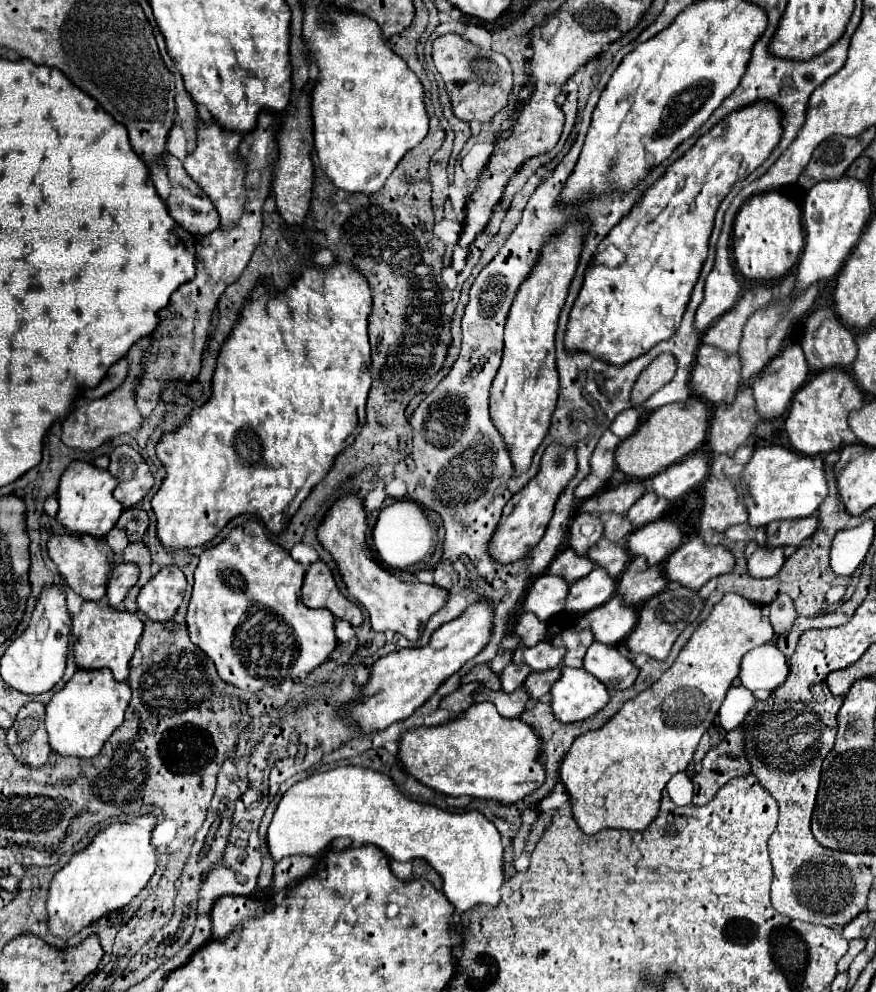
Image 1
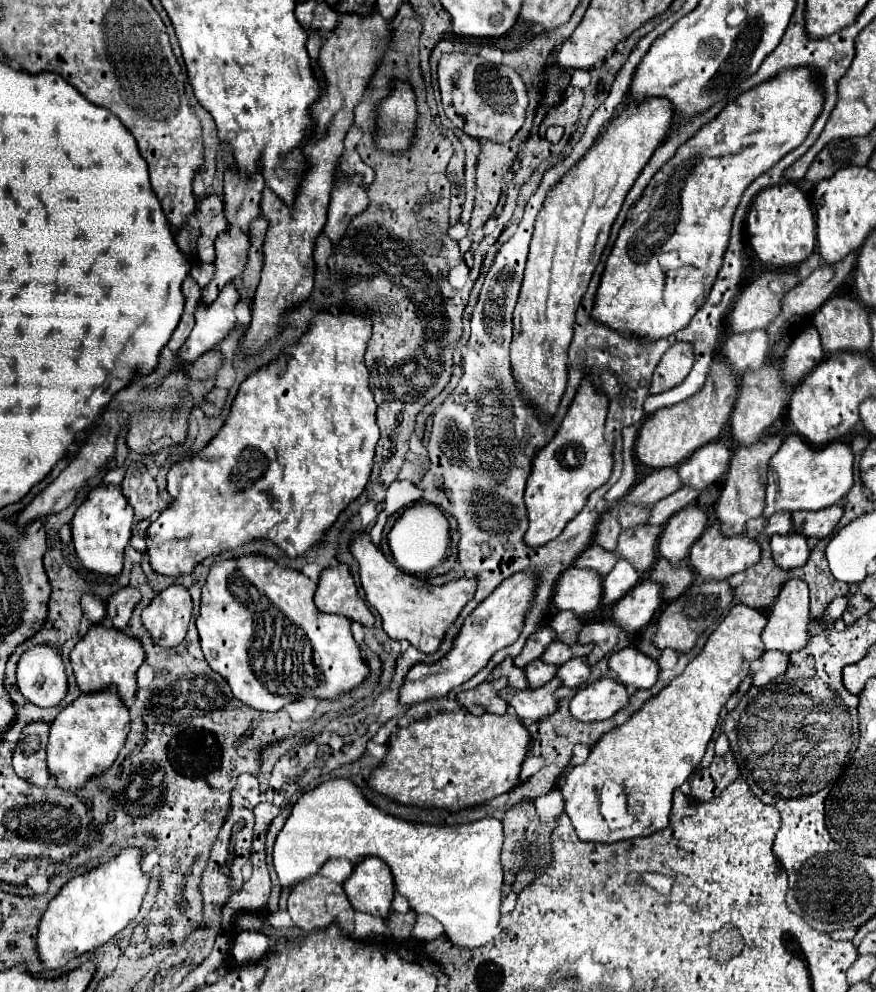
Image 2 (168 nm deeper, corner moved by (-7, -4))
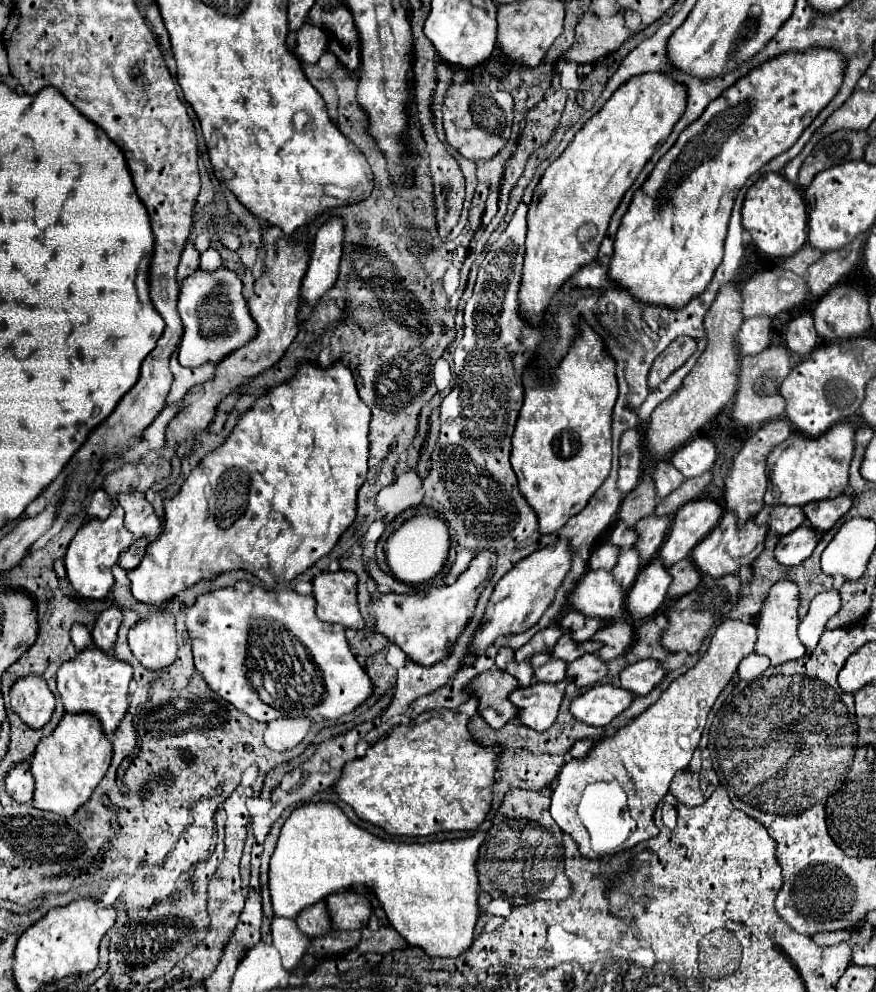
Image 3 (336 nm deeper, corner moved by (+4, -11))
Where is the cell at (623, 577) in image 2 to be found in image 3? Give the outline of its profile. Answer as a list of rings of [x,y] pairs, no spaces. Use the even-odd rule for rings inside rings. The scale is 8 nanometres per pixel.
[[[633,548],[623,550],[623,552],[619,554],[619,560],[617,560],[615,568],[613,568],[615,582],[617,582],[621,588],[629,590],[631,584],[635,582],[637,574],[639,574],[639,568],[641,568],[641,562],[639,562],[637,552],[635,552]]]

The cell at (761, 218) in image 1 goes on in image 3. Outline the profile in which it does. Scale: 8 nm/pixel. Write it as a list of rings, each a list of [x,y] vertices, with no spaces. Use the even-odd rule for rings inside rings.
[[[781,174],[761,176],[745,194],[743,228],[751,234],[753,244],[771,258],[789,258],[807,242],[807,210],[799,190]]]

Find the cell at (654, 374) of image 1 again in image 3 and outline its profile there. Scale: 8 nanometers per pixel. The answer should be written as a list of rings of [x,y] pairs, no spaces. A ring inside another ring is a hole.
[[[679,336],[679,338],[675,338],[675,340],[655,358],[655,362],[653,362],[651,370],[649,370],[649,378],[647,378],[649,390],[655,390],[655,388],[657,388],[661,382],[665,382],[675,370],[679,370],[679,368],[687,362],[687,358],[695,352],[695,348],[697,348],[697,344],[695,344],[693,338],[689,338],[689,336]]]

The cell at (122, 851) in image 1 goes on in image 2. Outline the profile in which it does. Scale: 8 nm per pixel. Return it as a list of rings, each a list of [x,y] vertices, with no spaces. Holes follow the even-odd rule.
[[[122,849],[110,863],[70,879],[50,901],[36,935],[38,955],[46,969],[60,969],[82,953],[94,951],[120,933],[140,911],[148,875],[140,871],[140,849]]]

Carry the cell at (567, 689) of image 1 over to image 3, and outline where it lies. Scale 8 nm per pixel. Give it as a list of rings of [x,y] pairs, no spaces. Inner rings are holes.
[[[599,684],[571,702],[571,714],[589,726],[607,726],[633,700],[633,694],[611,684]]]

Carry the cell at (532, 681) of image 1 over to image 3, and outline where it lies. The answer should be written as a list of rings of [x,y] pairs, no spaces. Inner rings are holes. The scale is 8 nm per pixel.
[[[585,654],[579,660],[567,664],[567,678],[571,678],[579,688],[599,682],[605,674],[607,674],[607,666],[595,654]]]

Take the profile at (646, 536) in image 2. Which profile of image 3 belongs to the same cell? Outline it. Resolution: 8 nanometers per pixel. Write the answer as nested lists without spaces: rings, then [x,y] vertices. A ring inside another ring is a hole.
[[[647,516],[643,520],[637,522],[635,532],[637,532],[637,542],[633,544],[633,548],[639,552],[641,564],[651,562],[651,558],[657,556],[657,548],[663,544],[667,530],[669,530],[669,516],[657,518],[657,516]]]

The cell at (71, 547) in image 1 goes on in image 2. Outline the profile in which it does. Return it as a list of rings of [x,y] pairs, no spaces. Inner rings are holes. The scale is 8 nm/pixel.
[[[84,595],[82,597],[82,611],[90,619],[92,625],[102,623],[102,619],[106,617],[106,609],[104,609],[102,601],[98,597],[94,597],[94,595]]]

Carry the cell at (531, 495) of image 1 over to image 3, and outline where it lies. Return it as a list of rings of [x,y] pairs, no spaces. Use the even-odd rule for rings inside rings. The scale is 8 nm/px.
[[[583,324],[581,336],[569,348],[569,354],[561,360],[551,384],[541,384],[531,370],[523,376],[525,402],[519,412],[519,420],[513,432],[511,466],[517,474],[517,486],[533,508],[539,520],[539,534],[557,532],[567,520],[579,514],[595,490],[603,484],[611,470],[611,412],[617,400],[615,360],[603,350],[603,340]]]

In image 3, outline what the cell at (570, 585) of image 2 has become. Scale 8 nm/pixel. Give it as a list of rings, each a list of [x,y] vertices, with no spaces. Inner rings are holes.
[[[589,570],[577,580],[575,590],[569,594],[569,606],[577,612],[595,618],[623,618],[625,590],[613,580],[611,572]]]

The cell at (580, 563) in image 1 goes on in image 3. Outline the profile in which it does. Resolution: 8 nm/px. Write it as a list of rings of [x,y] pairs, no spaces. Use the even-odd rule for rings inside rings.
[[[601,544],[591,552],[589,570],[607,570],[611,572],[617,564],[617,548],[611,544]]]

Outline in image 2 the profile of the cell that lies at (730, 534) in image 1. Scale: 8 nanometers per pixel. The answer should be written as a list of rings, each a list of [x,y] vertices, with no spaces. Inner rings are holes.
[[[774,513],[768,523],[766,529],[762,531],[764,535],[786,535],[792,531],[792,515],[790,513]]]

